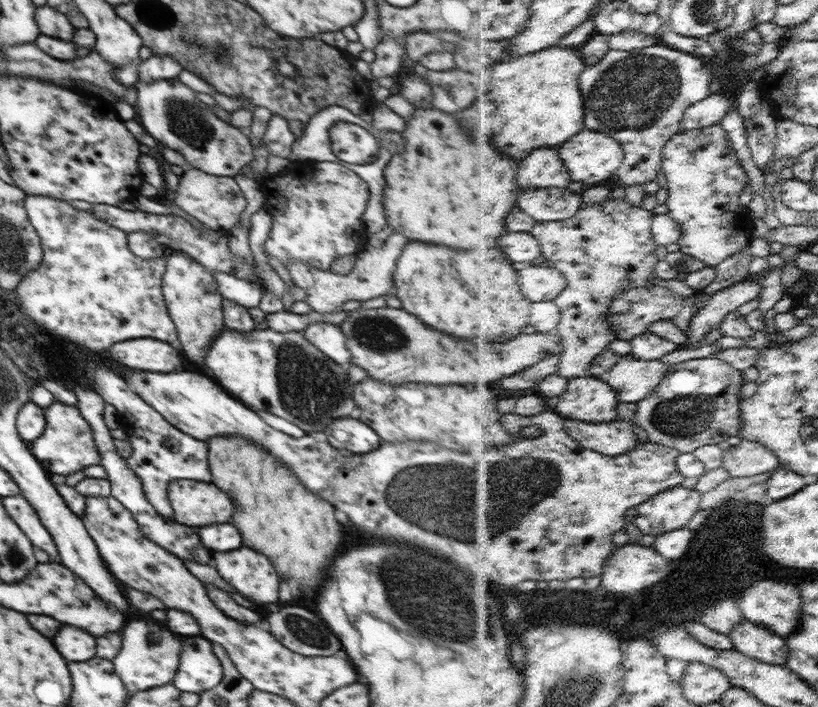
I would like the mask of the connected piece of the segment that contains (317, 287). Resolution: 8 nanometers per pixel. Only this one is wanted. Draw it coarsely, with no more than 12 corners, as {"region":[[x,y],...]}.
{"region":[[393,232],[363,246],[347,275],[287,262],[318,314],[386,294],[408,241]]}

